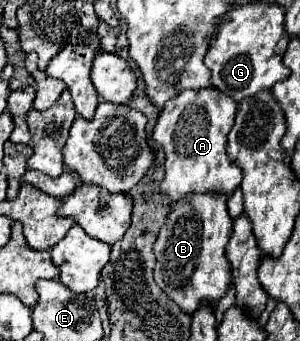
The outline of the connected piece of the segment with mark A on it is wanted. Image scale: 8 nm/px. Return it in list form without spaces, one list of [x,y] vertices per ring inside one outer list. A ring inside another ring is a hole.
[[[203,88],[199,92],[183,90],[171,102],[165,104],[163,112],[159,114],[157,126],[153,130],[153,142],[159,144],[165,152],[165,178],[161,182],[161,194],[167,196],[173,204],[191,194],[211,194],[213,192],[213,194],[223,194],[229,198],[233,194],[233,190],[239,188],[239,182],[243,178],[241,170],[231,164],[231,160],[227,158],[227,152],[225,152],[227,134],[233,126],[235,112],[237,112],[237,104],[215,88]]]

